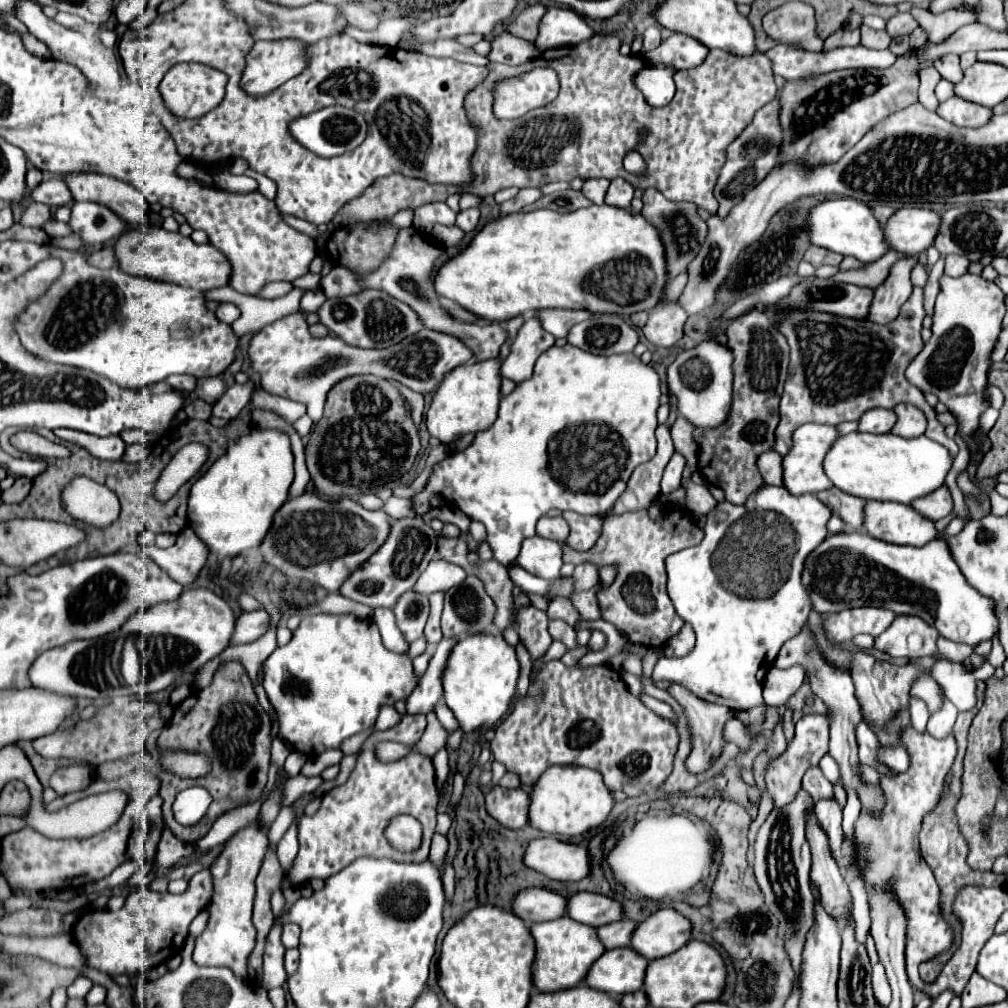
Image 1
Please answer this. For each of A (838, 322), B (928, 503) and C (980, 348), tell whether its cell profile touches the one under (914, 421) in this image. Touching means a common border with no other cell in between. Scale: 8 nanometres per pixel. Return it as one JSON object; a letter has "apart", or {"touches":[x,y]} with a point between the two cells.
{"A":{"touches":[918,408]},"B":"apart","C":"apart"}

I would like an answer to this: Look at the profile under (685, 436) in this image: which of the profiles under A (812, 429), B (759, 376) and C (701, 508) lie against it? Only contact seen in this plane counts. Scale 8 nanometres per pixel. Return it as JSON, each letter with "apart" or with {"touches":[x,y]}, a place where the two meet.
{"A":"apart","B":{"touches":[697,454]},"C":{"touches":[690,465]}}

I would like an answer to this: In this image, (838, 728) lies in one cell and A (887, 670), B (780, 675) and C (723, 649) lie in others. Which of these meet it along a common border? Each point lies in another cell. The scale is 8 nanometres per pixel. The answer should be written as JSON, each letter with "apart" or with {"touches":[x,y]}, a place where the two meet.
{"A":{"touches":[854,689]},"B":{"touches":[792,666]},"C":{"touches":[788,640]}}

